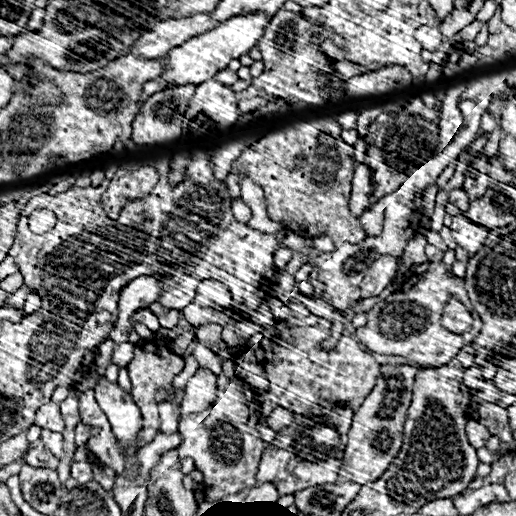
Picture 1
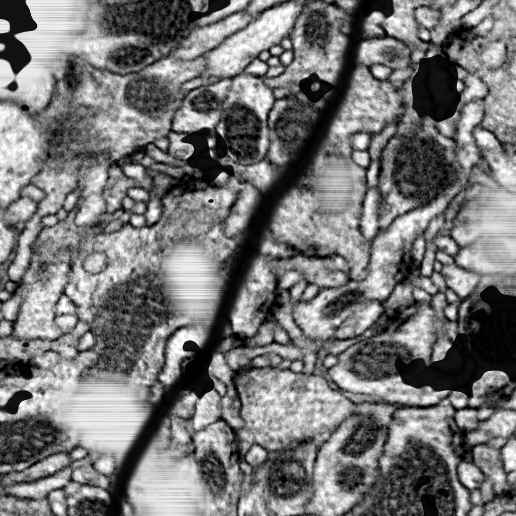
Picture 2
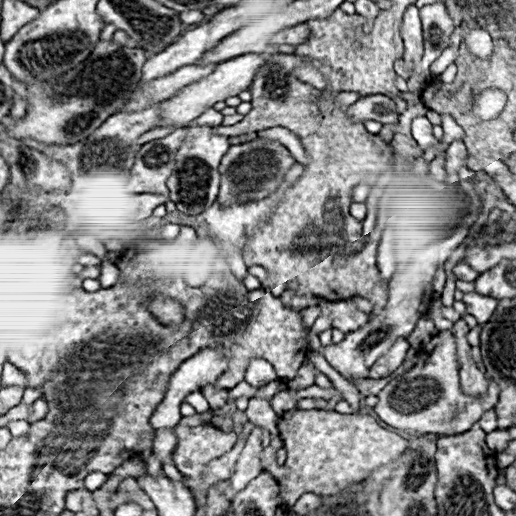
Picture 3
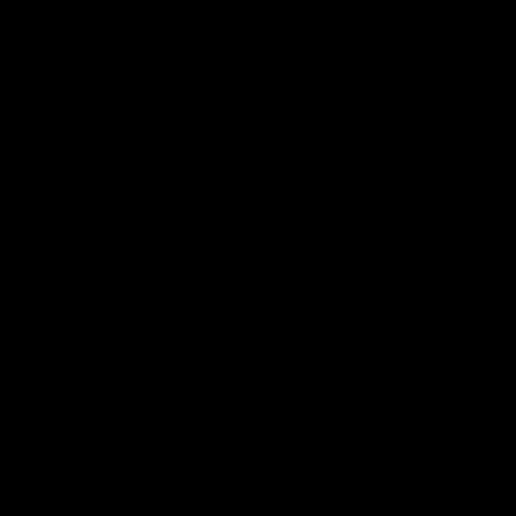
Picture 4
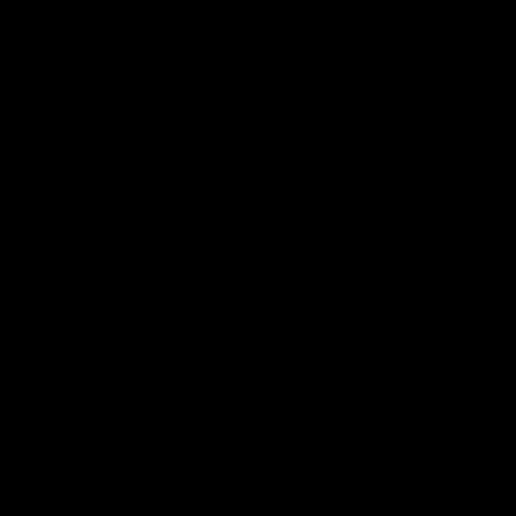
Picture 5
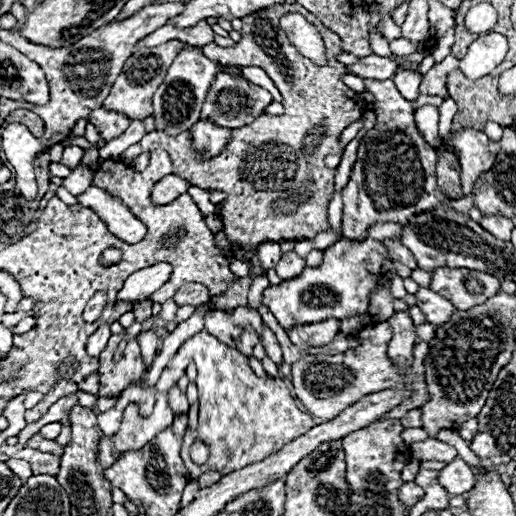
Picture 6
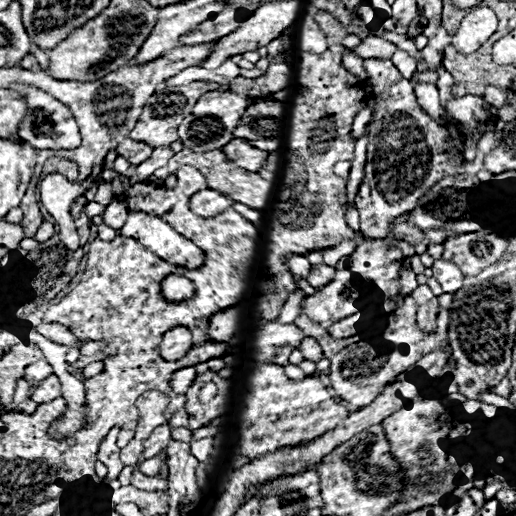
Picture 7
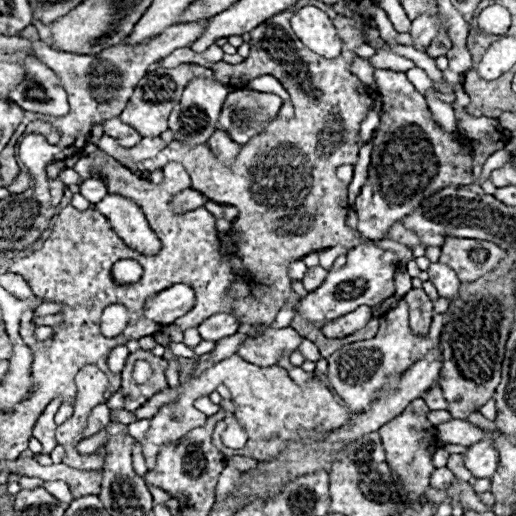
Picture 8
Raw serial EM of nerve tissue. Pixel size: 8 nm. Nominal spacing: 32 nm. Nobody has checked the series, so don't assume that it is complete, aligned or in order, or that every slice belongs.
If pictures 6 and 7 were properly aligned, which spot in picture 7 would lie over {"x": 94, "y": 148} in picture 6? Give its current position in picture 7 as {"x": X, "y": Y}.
{"x": 125, "y": 177}

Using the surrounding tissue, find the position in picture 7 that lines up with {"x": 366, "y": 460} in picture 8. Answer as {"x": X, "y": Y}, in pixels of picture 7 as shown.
{"x": 364, "y": 456}

